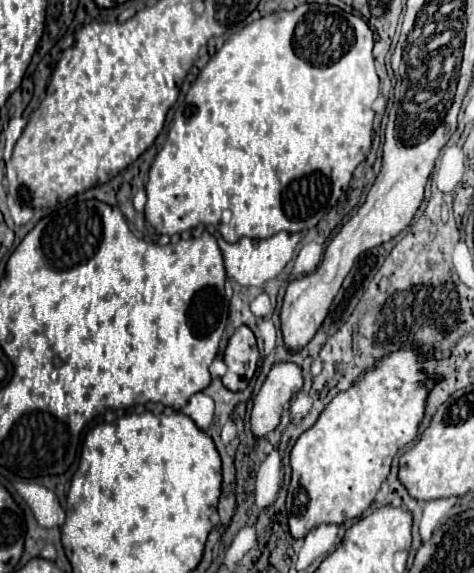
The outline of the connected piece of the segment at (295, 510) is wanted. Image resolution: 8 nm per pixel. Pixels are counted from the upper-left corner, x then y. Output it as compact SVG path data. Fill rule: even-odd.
M400 348L380 358L374 368L360 374L348 390L336 394L320 414L318 422L298 438L290 454L292 482L286 498L292 538L304 538L318 524L344 524L354 520L374 502L382 482L390 474L396 452L418 436L428 394L442 382L438 372L428 372L422 366L424 360L426 354L420 348Z

